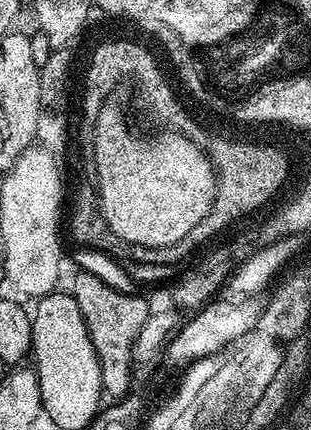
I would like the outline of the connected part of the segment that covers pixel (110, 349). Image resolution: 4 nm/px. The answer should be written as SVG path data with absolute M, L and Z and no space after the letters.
M80 270L77 274L77 284L70 295L74 296L81 310L83 321L87 323L89 330L89 338L99 355L104 393L111 398L122 398L128 395L130 389L127 387L131 384L133 349L147 319L139 316L139 320L135 320L135 312L131 312L131 300L123 300L123 292L102 283L95 286L91 292L91 284L93 285L93 277L90 273Z

